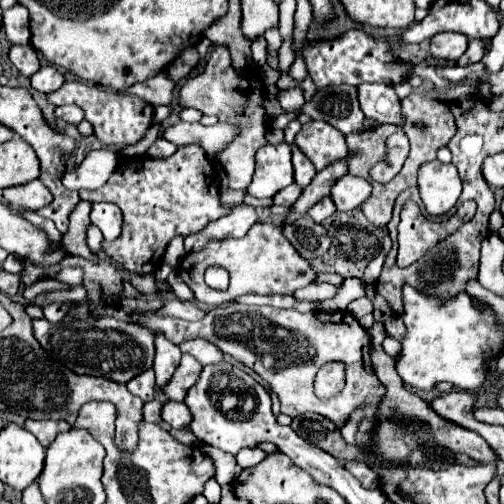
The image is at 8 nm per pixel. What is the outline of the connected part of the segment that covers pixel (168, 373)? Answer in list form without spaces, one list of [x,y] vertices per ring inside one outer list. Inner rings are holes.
[[[157,334],[155,346],[157,346],[157,356],[155,356],[153,370],[157,376],[157,388],[163,388],[167,380],[171,380],[175,368],[179,366],[181,350],[175,344],[171,344],[163,334]]]

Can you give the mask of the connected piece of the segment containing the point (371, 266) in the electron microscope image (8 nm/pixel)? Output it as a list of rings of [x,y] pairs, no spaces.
[[[381,250],[381,252],[379,252],[379,254],[373,260],[371,260],[371,262],[369,262],[363,275],[363,279],[365,282],[369,284],[374,284],[375,282],[377,282],[383,268],[385,258],[386,255]]]

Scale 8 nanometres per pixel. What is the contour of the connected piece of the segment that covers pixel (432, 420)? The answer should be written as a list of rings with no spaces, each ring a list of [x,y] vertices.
[[[393,370],[393,378],[391,378],[391,386],[387,388],[387,396],[385,400],[381,402],[383,406],[383,414],[381,414],[381,420],[379,420],[379,428],[377,428],[377,448],[379,448],[379,456],[383,456],[383,460],[387,458],[389,460],[395,460],[395,462],[409,462],[409,464],[425,464],[425,466],[433,466],[433,468],[447,468],[455,462],[459,464],[481,464],[481,462],[493,462],[495,460],[495,452],[487,446],[487,442],[477,434],[477,432],[471,432],[467,428],[461,428],[459,424],[455,422],[449,422],[449,420],[443,420],[427,400],[419,398],[417,394],[409,392],[403,388],[399,376],[395,376],[395,370]]]

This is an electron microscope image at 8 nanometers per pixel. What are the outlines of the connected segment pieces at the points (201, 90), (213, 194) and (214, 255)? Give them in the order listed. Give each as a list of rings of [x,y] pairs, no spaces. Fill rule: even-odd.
[[[213,46],[211,56],[207,60],[207,66],[201,74],[195,78],[189,78],[181,90],[179,90],[179,104],[183,108],[195,108],[201,114],[213,114],[219,118],[219,122],[229,122],[239,128],[239,136],[219,152],[217,162],[223,166],[229,178],[229,188],[233,190],[247,190],[253,178],[255,170],[255,152],[267,144],[265,132],[269,130],[269,116],[265,114],[263,100],[265,100],[265,90],[261,82],[249,82],[253,78],[247,78],[247,72],[239,72],[233,66],[231,52],[227,46]]]
[[[181,146],[173,156],[161,158],[161,160],[153,160],[149,156],[125,158],[125,162],[121,162],[117,166],[117,170],[111,174],[111,178],[107,180],[107,184],[103,188],[79,190],[79,196],[81,196],[81,200],[87,200],[87,202],[99,202],[99,200],[115,202],[121,208],[123,230],[121,230],[119,238],[115,238],[111,242],[103,240],[103,252],[111,260],[121,264],[125,270],[135,272],[135,274],[153,274],[161,266],[163,252],[175,234],[187,236],[191,232],[199,232],[199,228],[203,228],[203,224],[209,224],[211,220],[217,220],[229,212],[219,202],[219,180],[215,176],[213,166],[207,162],[203,148],[199,148],[199,146]]]
[[[255,224],[247,236],[239,240],[209,240],[203,252],[191,252],[191,256],[179,262],[177,274],[191,288],[195,300],[205,306],[223,306],[243,294],[293,294],[297,288],[309,286],[317,278],[317,272],[287,244],[281,228],[275,224]],[[213,264],[227,268],[231,274],[229,288],[223,292],[209,288],[203,280],[205,270]]]

